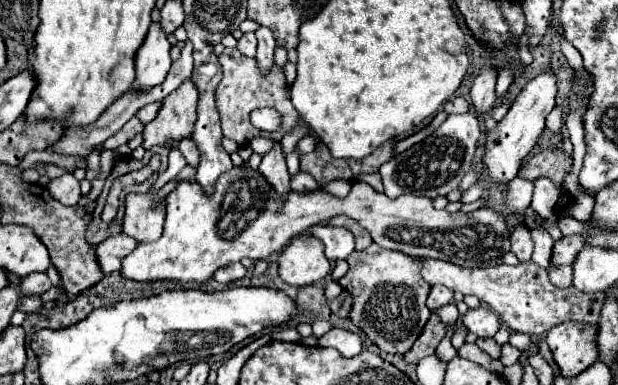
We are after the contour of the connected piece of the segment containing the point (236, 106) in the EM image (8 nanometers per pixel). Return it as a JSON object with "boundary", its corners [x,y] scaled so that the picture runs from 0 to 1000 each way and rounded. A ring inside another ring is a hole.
{"boundary":[[[364,127],[354,148],[354,164],[361,174],[361,205],[351,221],[348,262],[351,262],[351,288],[358,299],[361,356],[377,361],[387,382],[403,377],[406,361],[413,361],[413,356],[435,356],[442,366],[455,366],[458,351],[464,351],[474,330],[481,330],[487,319],[487,304],[481,299],[481,283],[474,278],[471,252],[468,252],[468,221],[461,210],[458,174],[442,164],[442,174],[435,184],[422,184],[416,174],[416,153],[403,153],[403,148],[390,143],[383,127]],[[419,278],[442,278],[455,294],[458,325],[451,340],[426,345],[403,319],[403,294]]]}

